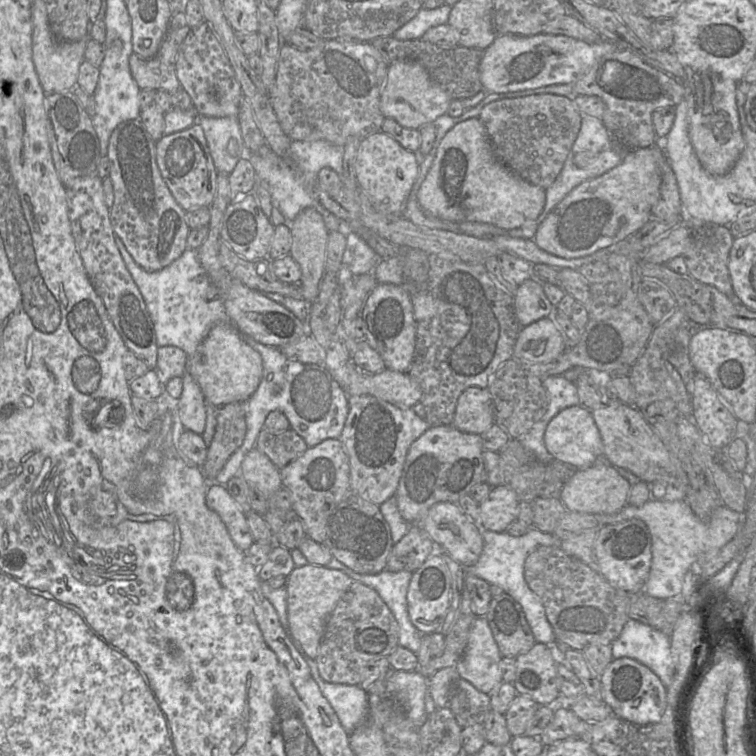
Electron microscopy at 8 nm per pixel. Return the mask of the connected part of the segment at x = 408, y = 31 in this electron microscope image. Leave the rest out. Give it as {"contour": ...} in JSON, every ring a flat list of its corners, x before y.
{"contour":[[442,5,435,9,422,8,409,22,394,32,392,37,399,40,422,39,425,32,435,26,447,24,450,5]]}

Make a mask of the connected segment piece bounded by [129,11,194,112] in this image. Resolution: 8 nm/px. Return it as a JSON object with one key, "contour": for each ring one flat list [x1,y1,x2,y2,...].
{"contour":[[174,11,169,22,168,30,161,42,156,55,146,59,133,53,129,57,130,72,141,90,162,90,173,95,175,106,169,112,189,111,194,108,193,102,189,94,181,87,176,74,176,60,179,49,190,33,192,28,188,25,186,17,182,11]]}

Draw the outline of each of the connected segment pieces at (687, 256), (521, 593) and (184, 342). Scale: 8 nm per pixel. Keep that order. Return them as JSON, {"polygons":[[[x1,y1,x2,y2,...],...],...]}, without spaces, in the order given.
{"polygons":[[[693,217,684,220,682,225,685,226,688,231,686,250,682,254,688,269,687,273,699,282,715,287,733,301,739,302,733,292,728,269,730,250,734,241,734,236,729,227,727,225,718,225]],[[535,527,519,537,506,532,492,532,482,530,484,541,482,553,476,563,466,567,467,574,477,576,489,584,501,587,504,593,513,597,523,608,526,619,533,632,536,643,549,644,557,641,550,625,541,598,528,586,524,577,524,565,528,555,538,547,559,546,560,539,553,533,544,533]],[[117,237,116,244,126,268,145,301,159,347,176,346,189,356,195,353,199,344,215,324,229,323,232,325,224,307,222,293,202,267,197,249,187,249,165,268,149,272,135,263,122,241]]]}

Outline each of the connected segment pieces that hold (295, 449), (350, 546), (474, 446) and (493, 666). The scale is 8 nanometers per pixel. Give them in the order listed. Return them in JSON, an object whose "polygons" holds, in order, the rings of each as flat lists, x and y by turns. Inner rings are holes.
{"polygons":[[[291,428,281,432,263,429,255,442,257,450,265,454,279,469,300,457,309,447]],[[350,490,333,509,322,543,332,557,359,574,377,574,386,569,387,560,394,546,389,524,379,505,369,502]],[[453,425,430,426,410,445,394,495,402,518,411,526,419,526,420,520,434,504,439,502,456,503,462,496,468,495,472,487,483,483,483,450,482,440,478,434,462,432]],[[477,617,471,626,461,660,455,666,457,676,485,694,503,682,499,668,502,656,485,617]]]}

